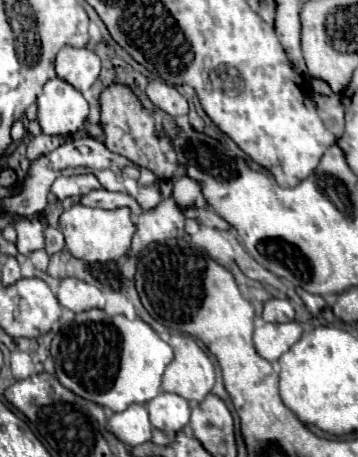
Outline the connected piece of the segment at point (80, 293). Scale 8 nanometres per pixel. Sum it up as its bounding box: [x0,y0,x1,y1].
[58,278,104,312]

